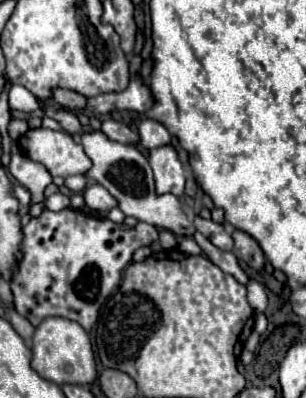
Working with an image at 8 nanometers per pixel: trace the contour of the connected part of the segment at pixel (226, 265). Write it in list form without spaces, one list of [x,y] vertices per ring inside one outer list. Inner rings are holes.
[[[195,233],[193,235],[193,239],[195,239],[195,243],[203,249],[203,253],[221,269],[221,271],[225,271],[225,273],[231,273],[241,285],[247,285],[247,281],[249,281],[249,277],[245,275],[245,271],[239,267],[239,263],[237,263],[237,257],[231,253],[231,251],[219,251],[209,239],[205,239],[201,233]]]

